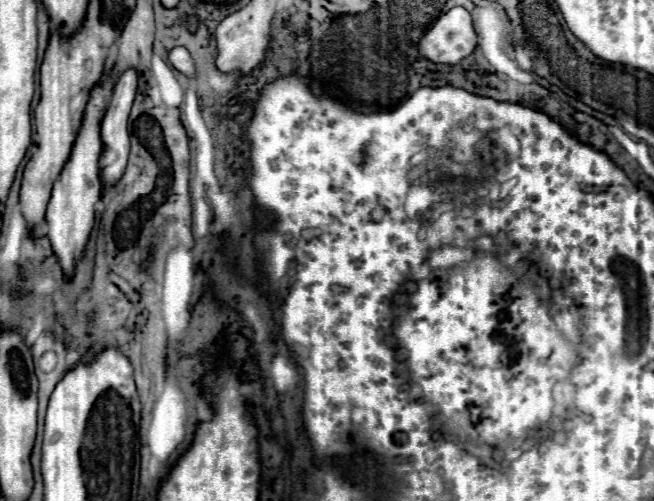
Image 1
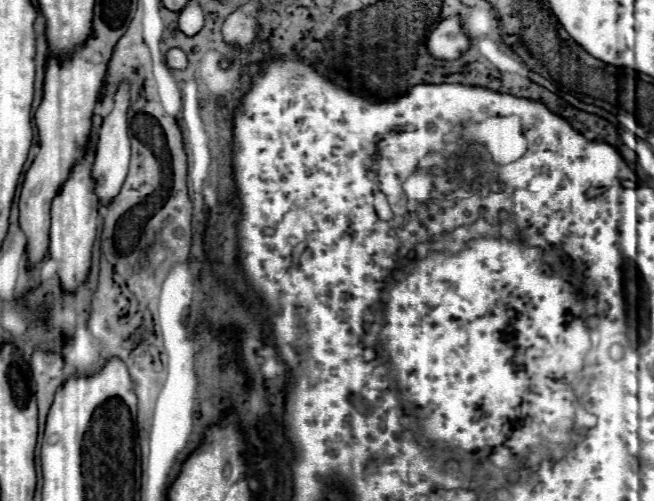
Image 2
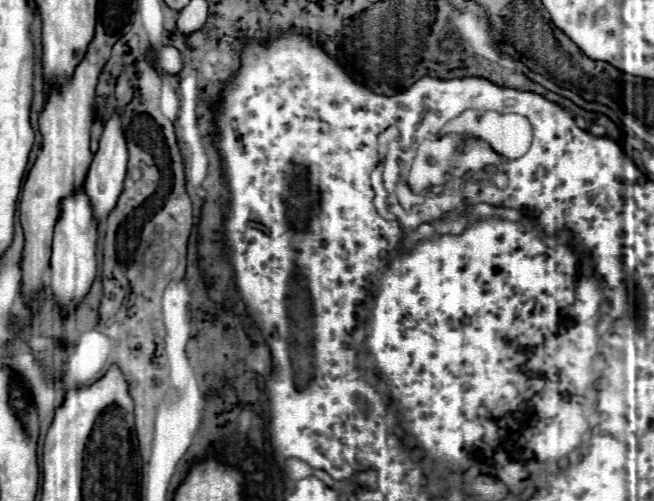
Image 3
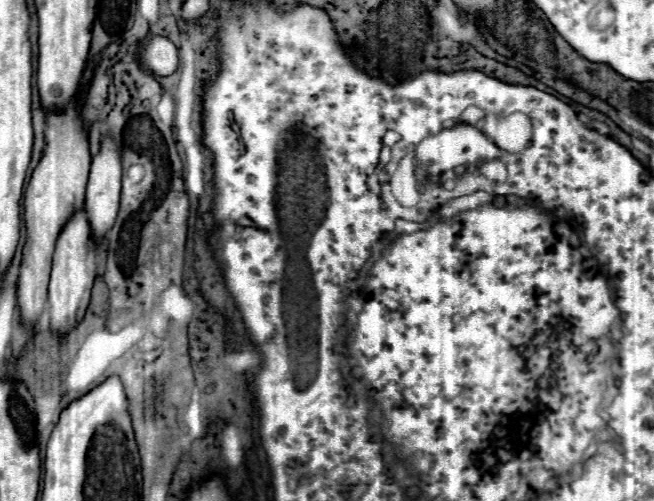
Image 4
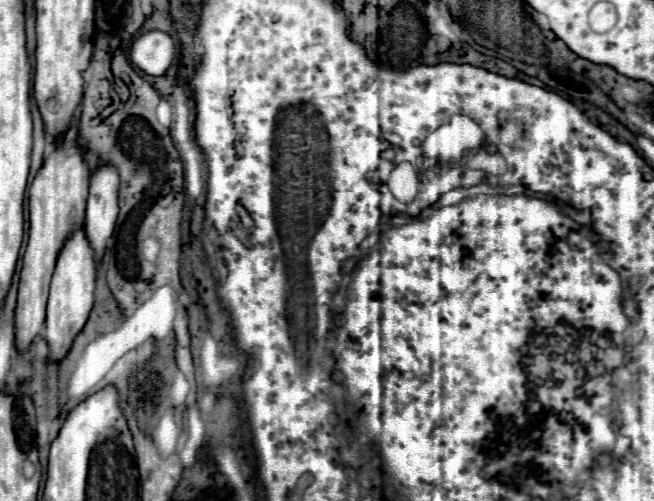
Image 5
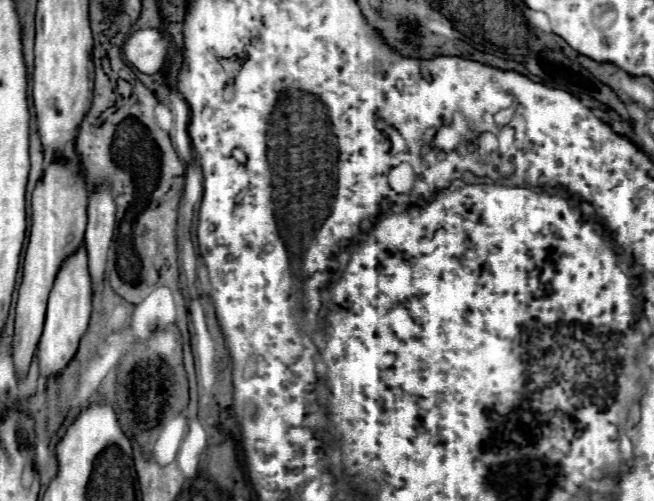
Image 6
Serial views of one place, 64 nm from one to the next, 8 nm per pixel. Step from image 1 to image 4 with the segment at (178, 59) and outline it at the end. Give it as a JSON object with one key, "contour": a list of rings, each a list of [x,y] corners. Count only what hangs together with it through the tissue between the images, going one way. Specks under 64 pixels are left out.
{"contour":[[[147,36],[140,44],[138,62],[156,76],[168,76],[178,66],[178,49],[167,37]]]}

